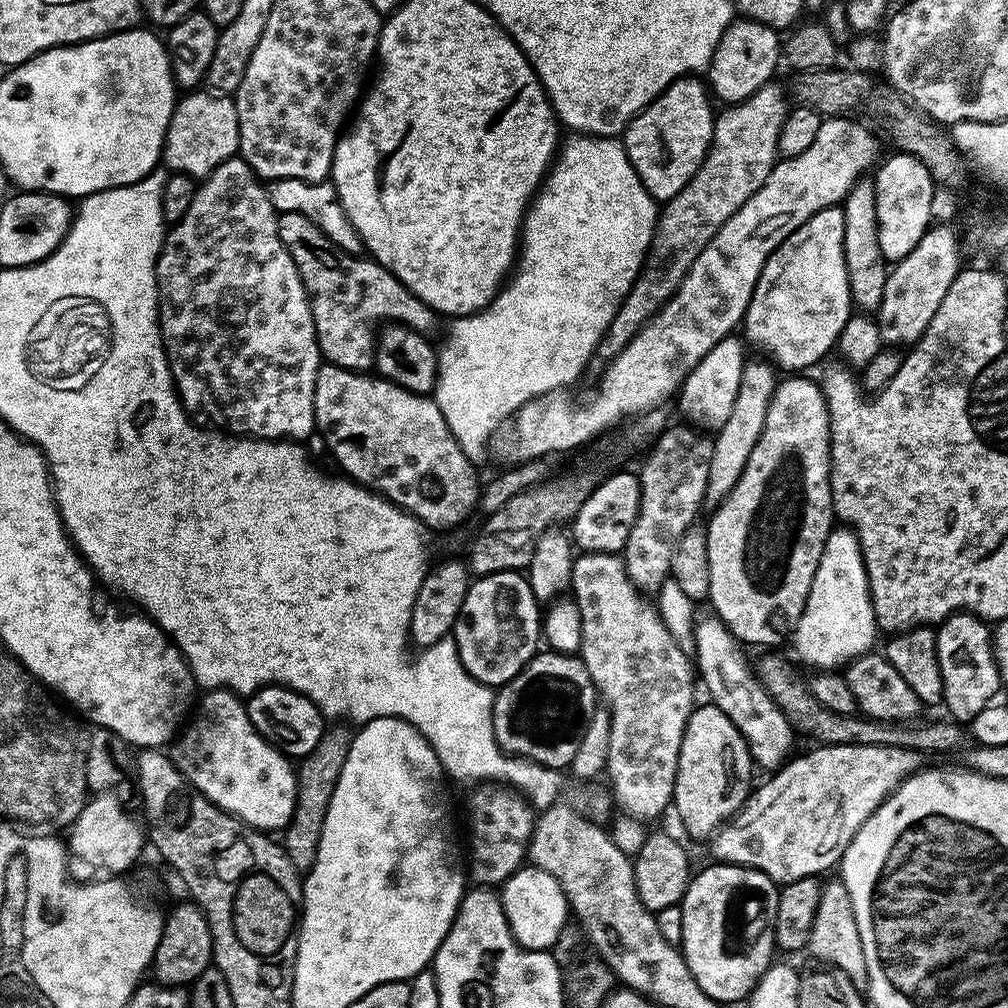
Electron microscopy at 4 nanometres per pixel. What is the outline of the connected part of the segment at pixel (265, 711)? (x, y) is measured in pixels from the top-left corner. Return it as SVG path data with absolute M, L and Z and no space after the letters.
M268 684L247 697L248 717L253 726L269 740L279 752L289 758L303 758L318 746L326 727L326 717L320 713L318 706L310 702L301 692L285 688L282 684Z

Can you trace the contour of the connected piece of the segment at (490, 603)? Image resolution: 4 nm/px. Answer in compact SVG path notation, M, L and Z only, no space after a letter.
M519 571L473 579L456 619L454 639L461 666L479 684L499 686L515 678L536 655L536 643L542 640L542 608L527 579Z

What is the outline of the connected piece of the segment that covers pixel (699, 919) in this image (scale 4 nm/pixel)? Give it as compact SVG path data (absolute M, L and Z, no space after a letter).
M719 862L709 863L709 868L704 868L700 873L693 875L688 881L688 889L680 904L682 910L682 951L684 960L690 966L690 974L694 974L694 982L698 982L698 986L702 986L702 990L710 998L714 998L721 1006L728 1006L735 1000L740 1002L747 1001L748 997L756 988L756 983L762 978L762 974L766 974L766 970L771 968L774 963L774 957L777 955L776 946L776 915L778 914L778 898L780 897L780 888L775 880L770 879L766 874L762 874L753 868L744 868L741 864L722 864Z

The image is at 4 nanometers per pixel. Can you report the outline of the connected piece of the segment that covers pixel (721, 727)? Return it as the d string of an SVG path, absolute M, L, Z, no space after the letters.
M711 702L693 707L684 727L672 795L674 812L676 808L685 830L694 839L707 841L716 829L728 823L748 800L754 787L752 772L754 761L738 726Z

